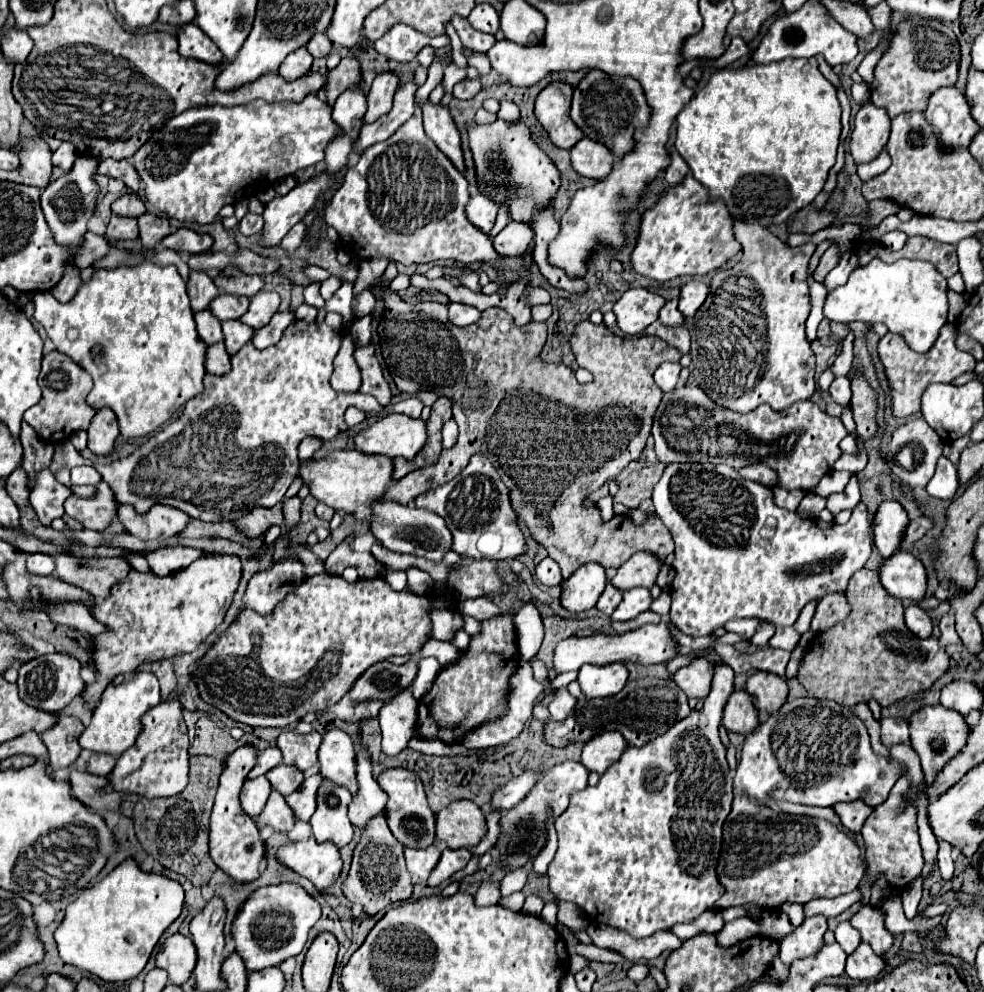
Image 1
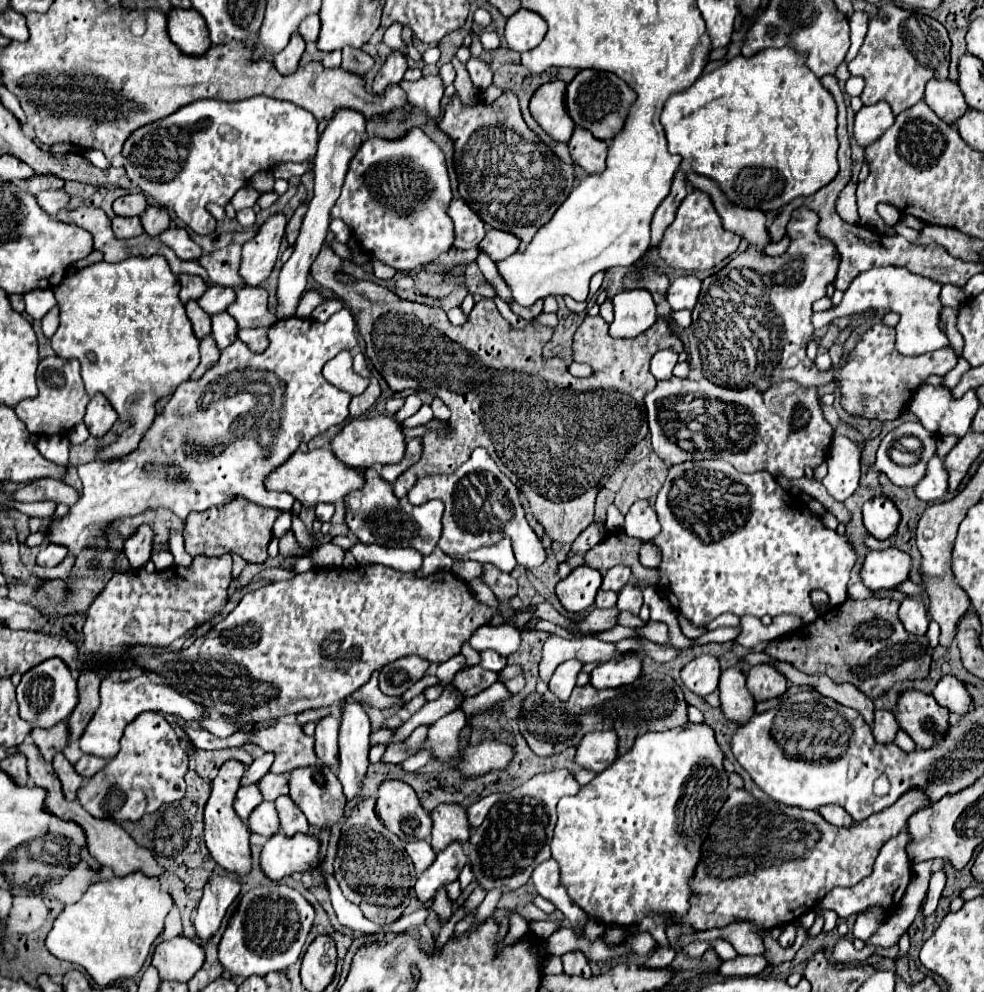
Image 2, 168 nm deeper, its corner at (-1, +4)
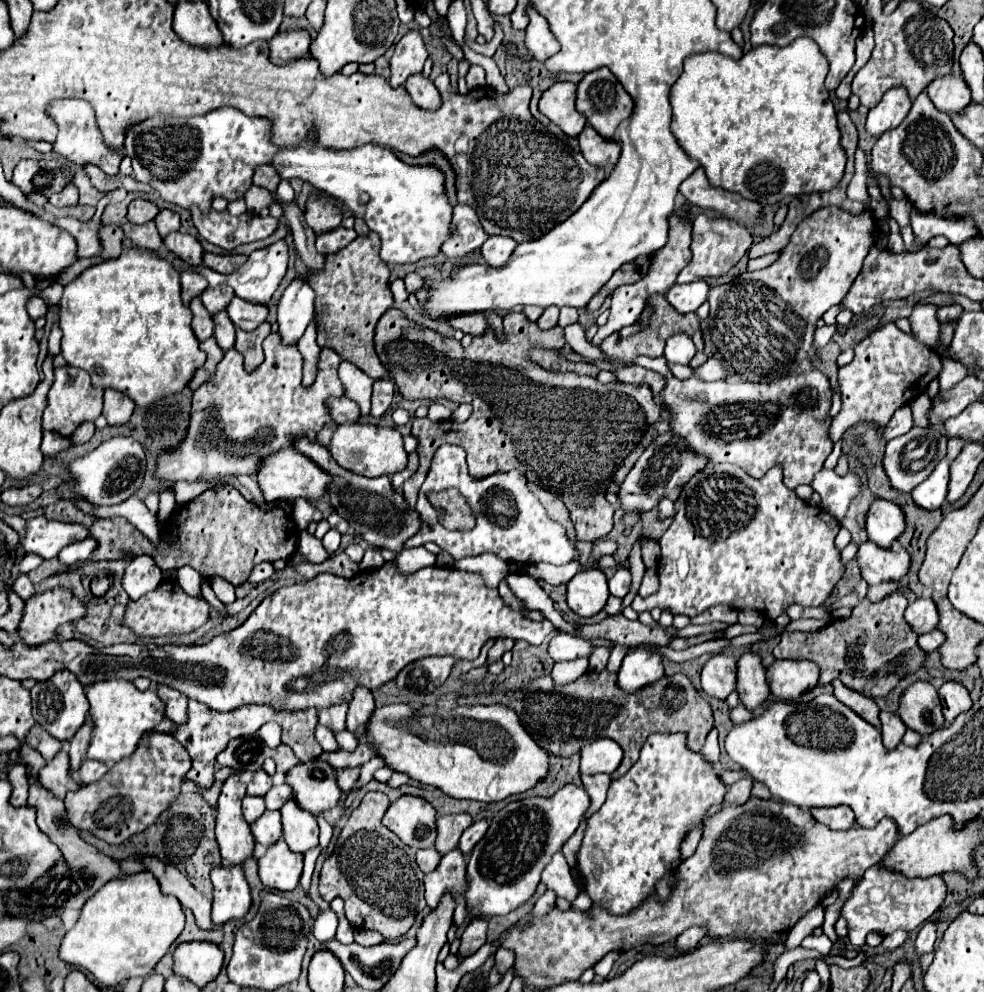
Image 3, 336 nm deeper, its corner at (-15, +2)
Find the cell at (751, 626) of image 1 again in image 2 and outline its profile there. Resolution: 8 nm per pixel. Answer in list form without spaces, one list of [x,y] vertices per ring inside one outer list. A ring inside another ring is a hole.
[[[726,612],[726,614],[720,614],[718,618],[714,618],[714,622],[708,622],[704,628],[706,630],[714,630],[718,626],[738,626],[738,624],[740,624],[740,618],[730,614],[730,612]]]

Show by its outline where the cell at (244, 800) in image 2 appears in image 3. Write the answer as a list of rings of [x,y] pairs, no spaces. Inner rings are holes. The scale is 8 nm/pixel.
[[[244,796],[244,800],[242,800],[242,812],[244,812],[244,818],[252,824],[254,820],[258,820],[266,812],[264,800],[260,796]]]

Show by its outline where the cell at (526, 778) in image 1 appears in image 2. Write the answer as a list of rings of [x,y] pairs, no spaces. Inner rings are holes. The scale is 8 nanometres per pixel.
[[[490,794],[490,796],[482,798],[480,802],[472,804],[472,806],[466,810],[466,814],[468,814],[468,822],[470,822],[470,828],[478,828],[478,826],[484,822],[488,810],[498,802],[498,798],[500,798],[498,794]]]

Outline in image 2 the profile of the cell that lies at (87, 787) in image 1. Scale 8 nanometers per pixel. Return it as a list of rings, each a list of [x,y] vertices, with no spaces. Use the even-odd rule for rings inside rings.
[[[56,754],[52,766],[54,766],[54,772],[58,774],[60,784],[62,784],[64,798],[66,798],[66,800],[74,800],[78,788],[82,786],[82,780],[84,780],[84,778],[74,772],[74,766],[64,758],[64,754]]]

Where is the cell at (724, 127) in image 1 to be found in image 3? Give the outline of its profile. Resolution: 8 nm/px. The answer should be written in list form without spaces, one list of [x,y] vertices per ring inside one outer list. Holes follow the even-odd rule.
[[[796,38],[784,48],[760,46],[740,60],[716,52],[690,56],[670,92],[672,134],[682,150],[702,164],[712,186],[738,192],[762,206],[780,204],[784,198],[800,194],[832,190],[844,176],[846,152],[840,144],[836,110],[824,86],[826,74],[828,58],[810,38]]]

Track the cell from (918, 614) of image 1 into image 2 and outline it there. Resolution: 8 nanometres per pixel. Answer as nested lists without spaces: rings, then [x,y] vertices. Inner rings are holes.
[[[904,598],[902,604],[900,604],[900,610],[898,610],[898,618],[900,622],[904,624],[904,628],[910,632],[910,634],[916,634],[916,636],[924,636],[926,630],[928,630],[928,612],[926,612],[926,606],[914,598]]]

